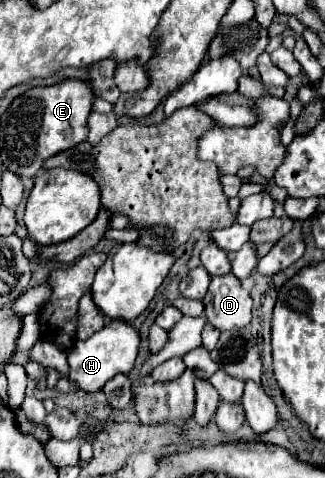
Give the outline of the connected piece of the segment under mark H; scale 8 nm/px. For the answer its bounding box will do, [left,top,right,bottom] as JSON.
[68,321,140,393]

